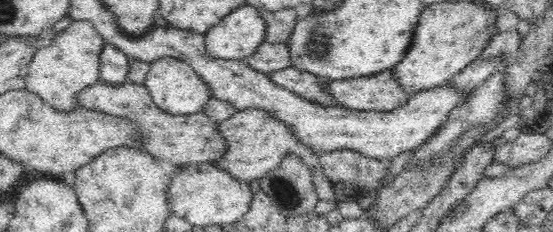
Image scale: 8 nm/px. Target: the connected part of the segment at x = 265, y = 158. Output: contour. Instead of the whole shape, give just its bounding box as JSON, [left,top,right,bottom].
[212,108,338,206]

